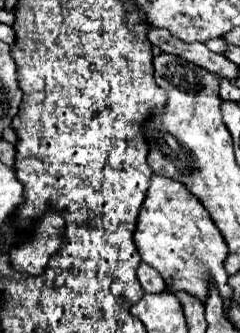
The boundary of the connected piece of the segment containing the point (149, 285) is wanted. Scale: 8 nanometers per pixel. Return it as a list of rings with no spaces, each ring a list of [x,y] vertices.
[[[141,264],[139,270],[137,270],[137,276],[139,276],[139,282],[141,282],[145,292],[163,292],[165,290],[165,286],[163,286],[165,282],[159,276],[159,272],[155,272],[155,268]]]

